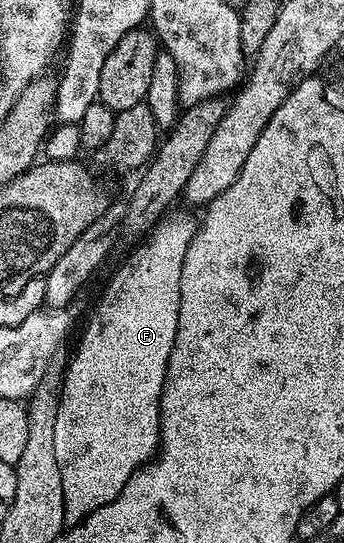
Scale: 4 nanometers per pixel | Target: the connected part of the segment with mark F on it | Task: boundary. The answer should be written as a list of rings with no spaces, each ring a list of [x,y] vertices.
[[[169,220],[162,224],[154,229],[151,241],[132,258],[131,264],[125,265],[108,282],[95,313],[88,318],[79,336],[79,345],[67,364],[67,373],[59,388],[53,450],[61,470],[63,522],[67,526],[80,524],[93,510],[113,502],[125,482],[138,469],[152,463],[161,448],[160,404],[178,338],[182,267],[197,227],[196,221],[191,220]]]

